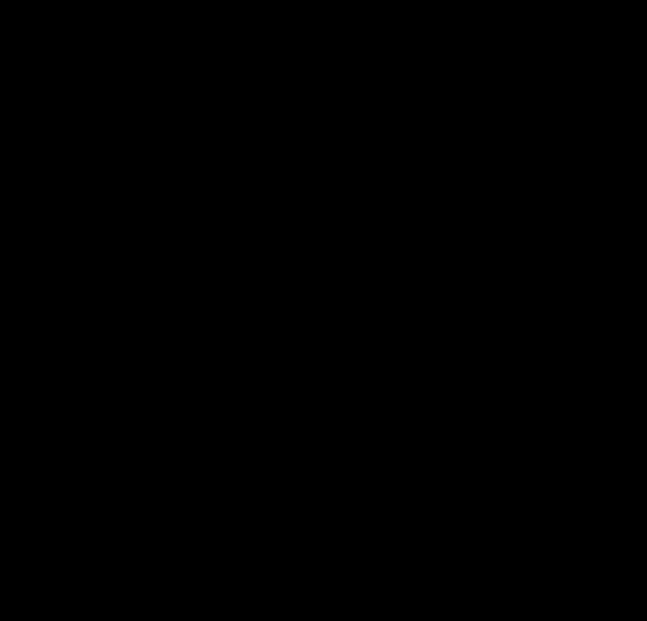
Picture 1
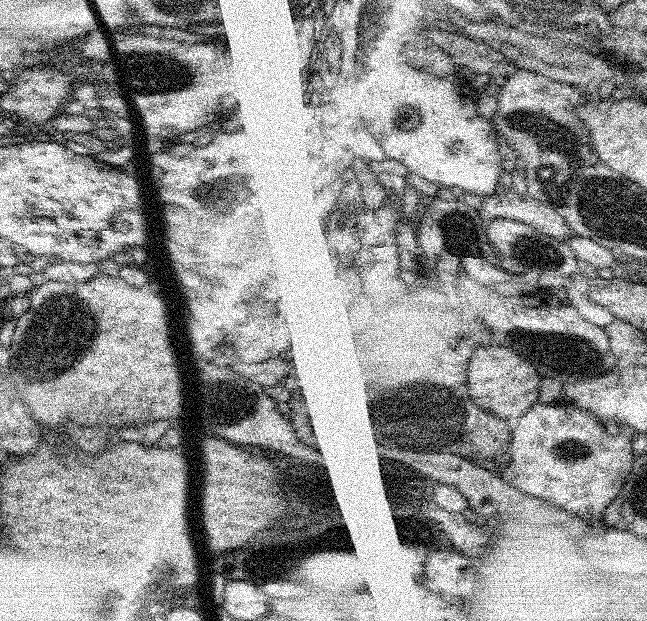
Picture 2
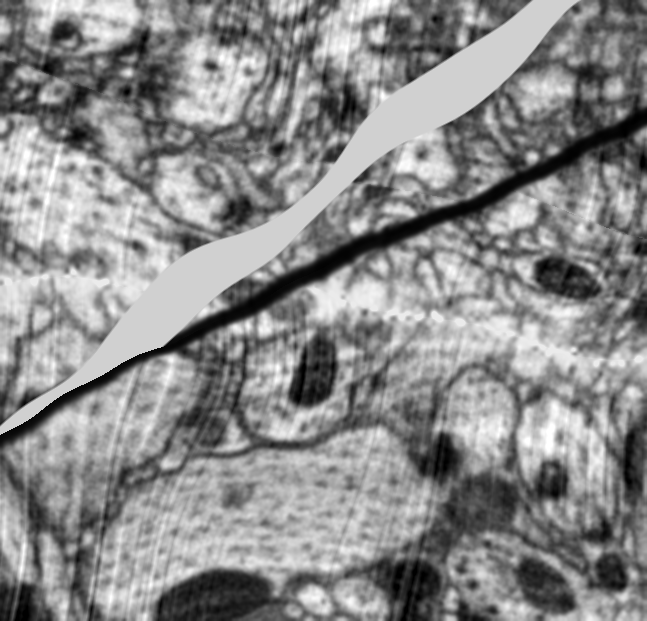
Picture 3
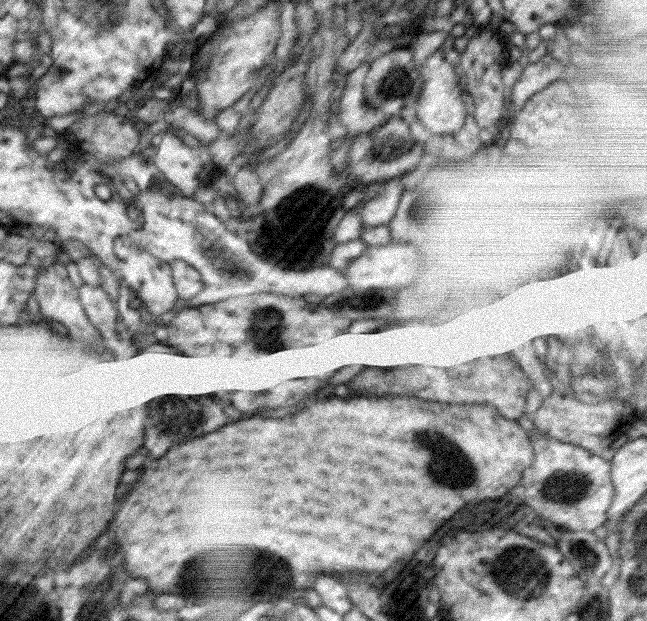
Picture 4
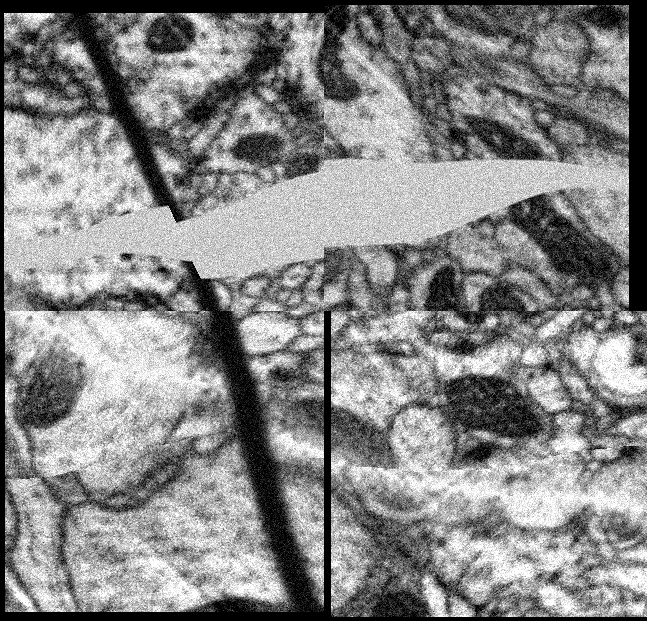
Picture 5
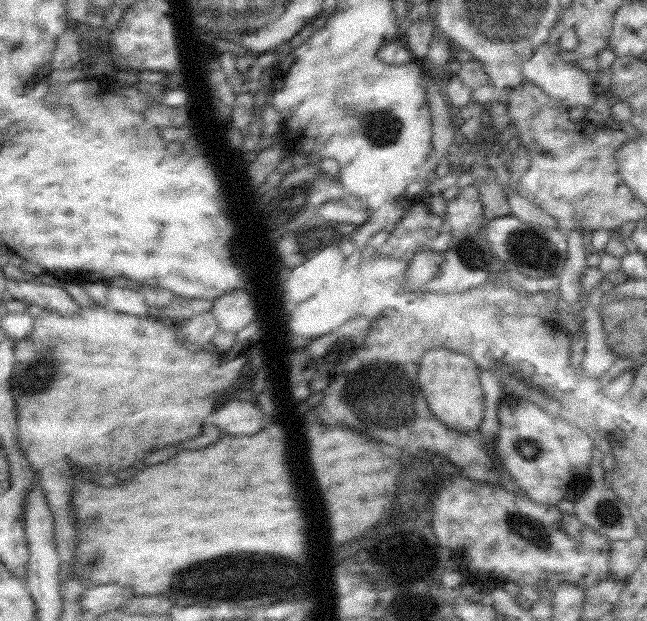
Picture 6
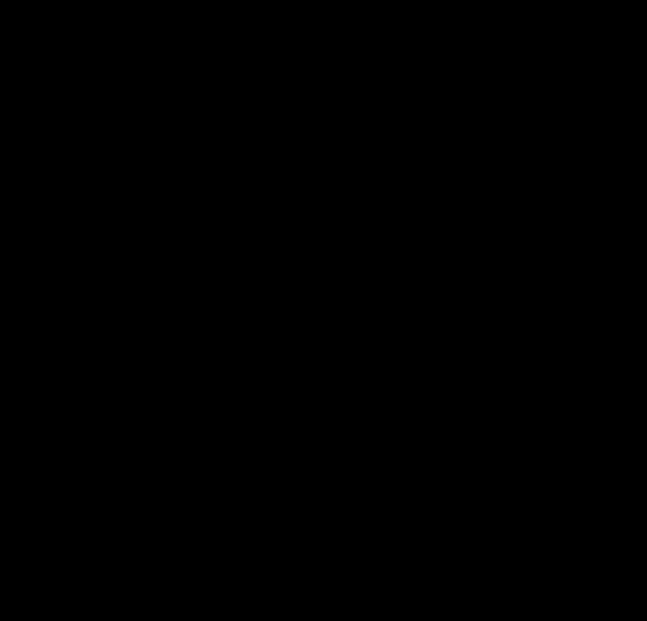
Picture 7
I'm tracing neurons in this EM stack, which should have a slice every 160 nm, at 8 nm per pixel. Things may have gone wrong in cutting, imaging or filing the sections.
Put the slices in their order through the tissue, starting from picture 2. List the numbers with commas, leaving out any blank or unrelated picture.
2, 5, 6, 3, 4

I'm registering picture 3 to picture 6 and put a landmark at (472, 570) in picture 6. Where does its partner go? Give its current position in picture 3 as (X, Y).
(478, 607)

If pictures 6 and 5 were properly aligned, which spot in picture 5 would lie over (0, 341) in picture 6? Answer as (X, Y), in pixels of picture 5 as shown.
(12, 365)

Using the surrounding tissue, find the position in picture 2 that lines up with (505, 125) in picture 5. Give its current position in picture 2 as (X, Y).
(558, 121)

